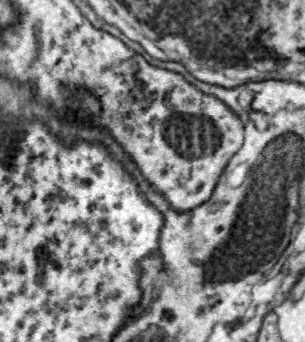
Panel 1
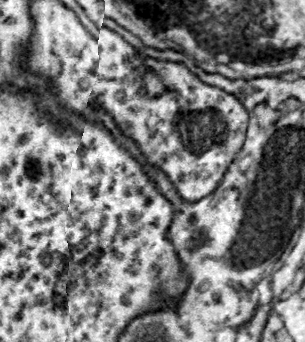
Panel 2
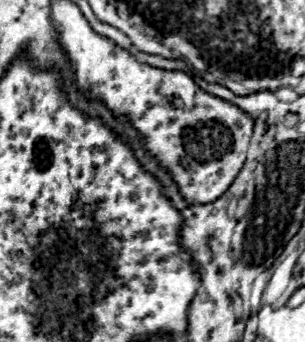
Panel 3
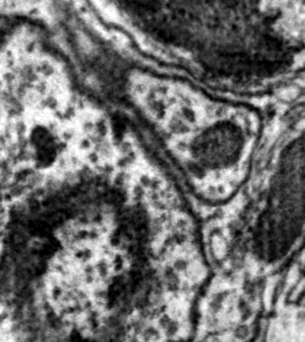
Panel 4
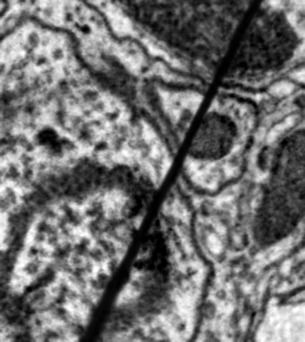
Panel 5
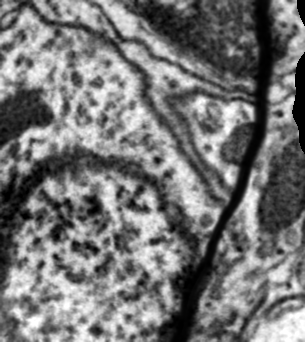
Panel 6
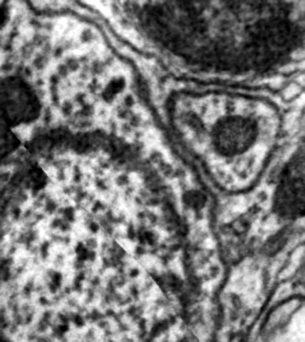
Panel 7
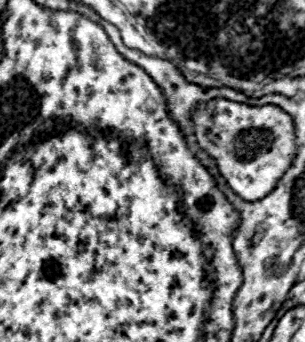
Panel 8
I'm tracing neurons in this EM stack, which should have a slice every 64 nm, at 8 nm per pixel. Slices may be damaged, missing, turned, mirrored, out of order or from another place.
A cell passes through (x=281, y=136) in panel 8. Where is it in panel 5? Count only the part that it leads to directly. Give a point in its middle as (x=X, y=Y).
(x=209, y=134)

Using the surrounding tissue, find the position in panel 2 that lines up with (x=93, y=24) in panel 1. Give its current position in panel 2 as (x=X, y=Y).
(x=92, y=33)

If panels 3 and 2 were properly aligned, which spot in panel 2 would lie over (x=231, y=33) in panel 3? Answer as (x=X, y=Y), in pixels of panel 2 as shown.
(x=234, y=24)

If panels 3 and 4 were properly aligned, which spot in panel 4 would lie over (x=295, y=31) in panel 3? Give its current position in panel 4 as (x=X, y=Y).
(x=290, y=25)

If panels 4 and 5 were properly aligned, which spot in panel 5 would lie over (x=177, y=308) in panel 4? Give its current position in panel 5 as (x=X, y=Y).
(x=171, y=306)

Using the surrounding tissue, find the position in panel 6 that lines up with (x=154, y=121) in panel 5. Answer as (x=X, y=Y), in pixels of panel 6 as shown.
(x=153, y=119)

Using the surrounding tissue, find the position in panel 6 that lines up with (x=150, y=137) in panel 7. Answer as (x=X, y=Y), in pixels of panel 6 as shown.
(x=171, y=146)

